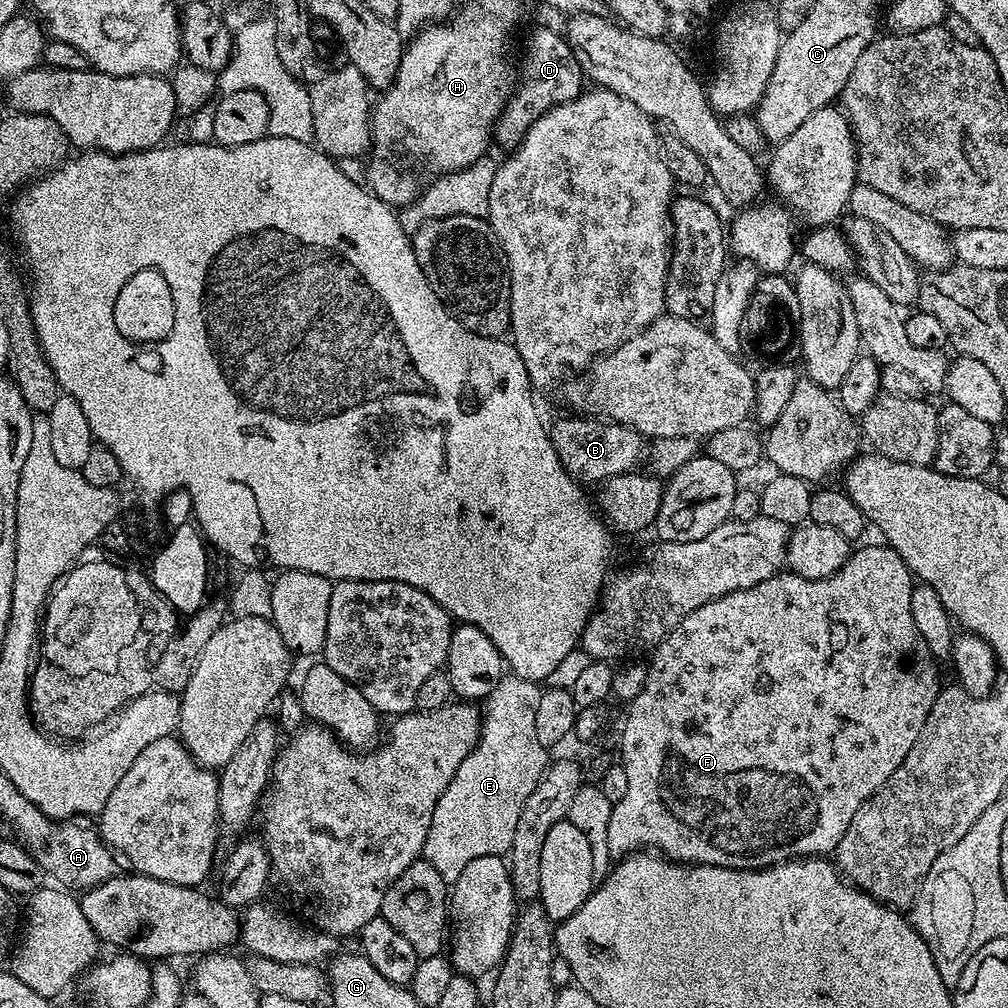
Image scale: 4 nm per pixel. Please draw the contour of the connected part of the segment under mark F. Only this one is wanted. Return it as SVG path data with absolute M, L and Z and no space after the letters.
M868 544L865 548L857 547L848 561L839 568L830 578L821 580L807 580L801 576L791 574L777 574L766 582L758 582L752 588L738 590L734 594L726 594L722 598L714 598L706 602L706 606L698 606L694 614L686 614L682 622L674 631L669 632L666 639L656 645L651 653L652 664L647 665L648 677L645 680L641 693L627 705L628 717L624 720L624 733L620 736L620 756L627 773L627 793L622 794L612 806L610 814L610 834L608 835L608 855L612 858L623 858L633 855L641 850L655 850L663 854L667 859L682 864L709 864L710 866L722 866L723 868L742 868L755 870L757 868L772 868L776 864L785 864L788 860L801 858L820 858L825 854L835 853L842 834L846 834L846 826L858 814L858 810L865 802L871 800L872 795L887 784L889 778L898 770L898 766L910 754L910 746L918 742L918 734L922 734L922 726L926 726L926 718L936 701L936 695L940 693L942 681L940 672L936 669L937 657L928 649L928 643L918 634L918 626L914 626L914 614L910 608L914 577L912 571L902 562L902 558L893 548L880 544Z

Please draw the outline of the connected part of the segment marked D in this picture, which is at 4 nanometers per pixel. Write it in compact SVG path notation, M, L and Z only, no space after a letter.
M552 28L533 30L532 37L524 48L524 61L518 64L518 80L519 76L520 85L515 85L514 94L509 96L504 113L496 121L494 129L495 143L500 143L507 150L514 150L519 146L538 117L554 106L565 104L579 96L586 84L567 39L561 33L559 36Z

